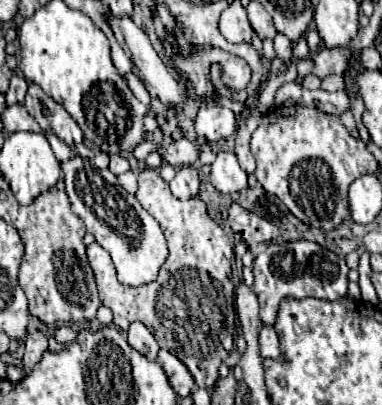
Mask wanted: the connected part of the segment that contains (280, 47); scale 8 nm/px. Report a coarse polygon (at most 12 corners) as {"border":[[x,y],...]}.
{"border":[[278,33],[274,37],[276,55],[288,65],[292,41]]}

